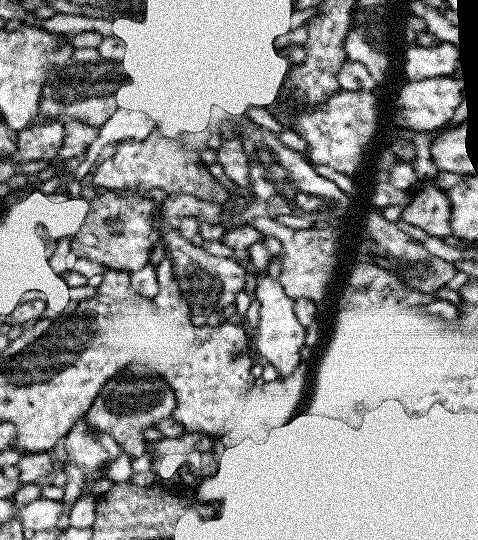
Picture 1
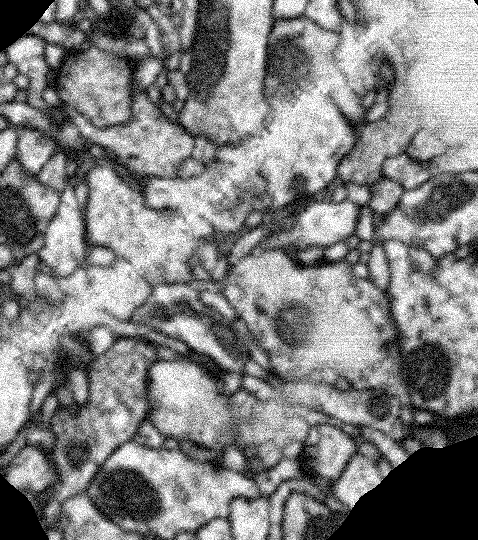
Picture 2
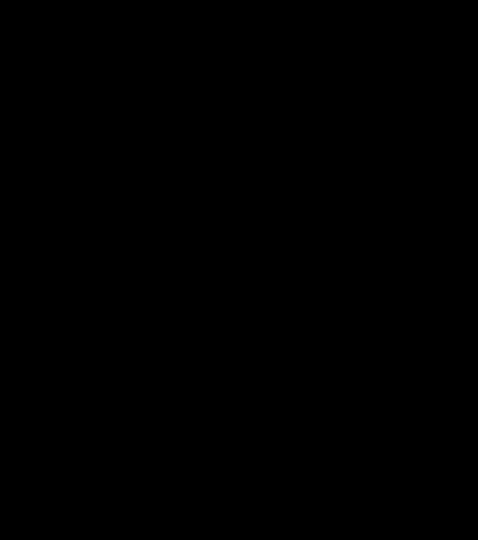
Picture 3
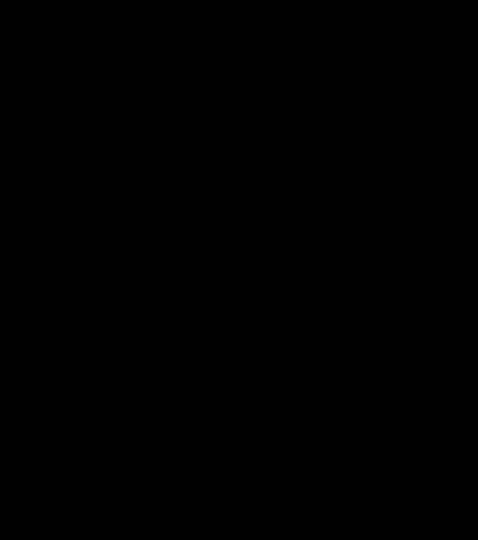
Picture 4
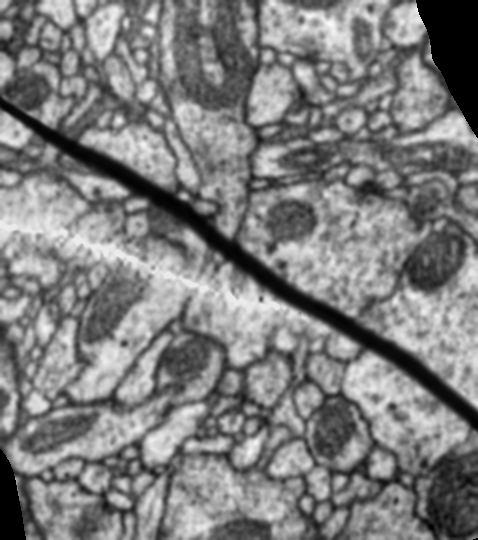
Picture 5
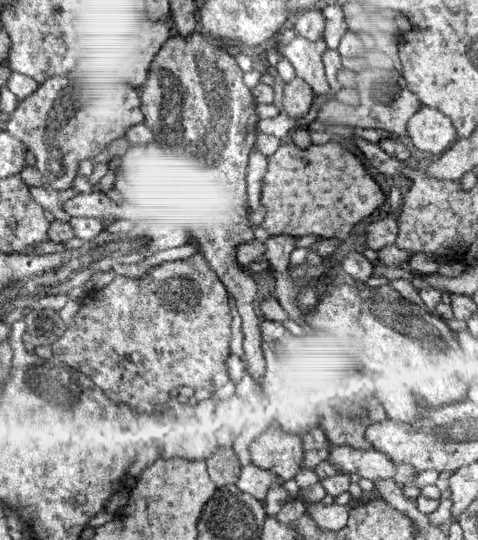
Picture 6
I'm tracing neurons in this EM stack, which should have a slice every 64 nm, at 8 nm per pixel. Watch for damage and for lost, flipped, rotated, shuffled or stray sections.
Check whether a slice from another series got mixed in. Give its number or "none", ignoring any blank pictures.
none

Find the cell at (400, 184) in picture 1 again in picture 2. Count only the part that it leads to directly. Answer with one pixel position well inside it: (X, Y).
(294, 449)

